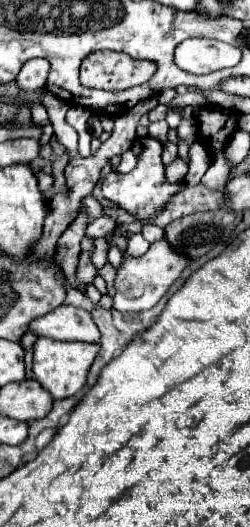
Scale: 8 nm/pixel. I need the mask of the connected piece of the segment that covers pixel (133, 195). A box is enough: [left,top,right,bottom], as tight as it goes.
[101,136,179,220]

